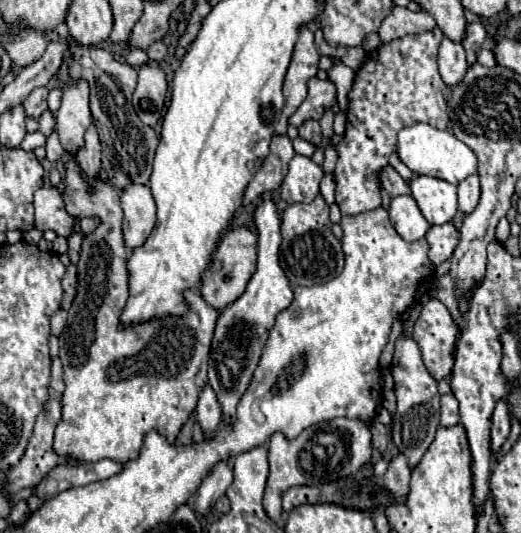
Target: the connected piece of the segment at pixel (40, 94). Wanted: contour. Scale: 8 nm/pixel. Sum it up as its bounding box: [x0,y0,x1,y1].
[23,87,49,119]

